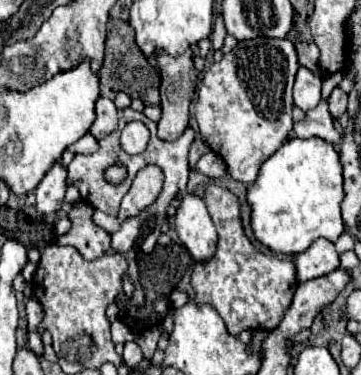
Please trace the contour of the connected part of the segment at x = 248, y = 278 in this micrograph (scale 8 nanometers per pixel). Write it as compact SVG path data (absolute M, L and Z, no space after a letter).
M210 185L206 189L204 201L218 229L218 251L210 261L196 265L192 271L196 305L212 305L220 313L230 335L238 335L246 329L276 329L294 297L294 263L278 257L268 257L250 243L240 223L240 205L236 195L222 187Z

